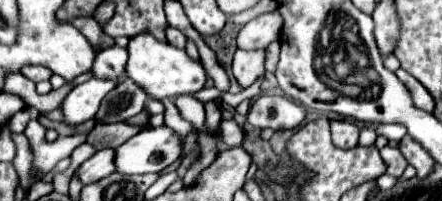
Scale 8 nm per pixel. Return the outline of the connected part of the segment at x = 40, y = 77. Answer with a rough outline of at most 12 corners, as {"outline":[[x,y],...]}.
{"outline":[[23,66],[21,74],[37,84],[53,72],[45,66]]}

